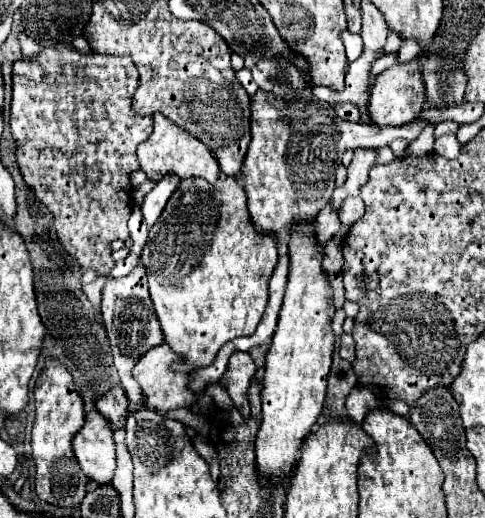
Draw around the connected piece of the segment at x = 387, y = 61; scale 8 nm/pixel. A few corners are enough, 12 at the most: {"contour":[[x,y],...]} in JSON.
{"contour":[[397,52],[381,57],[371,68],[371,78],[397,62]]}

